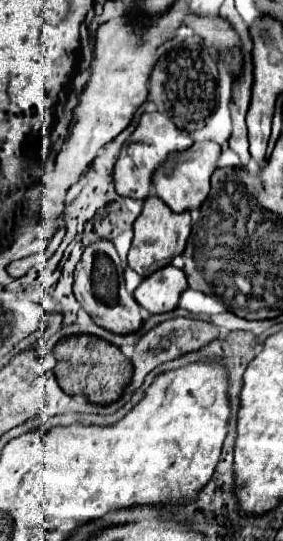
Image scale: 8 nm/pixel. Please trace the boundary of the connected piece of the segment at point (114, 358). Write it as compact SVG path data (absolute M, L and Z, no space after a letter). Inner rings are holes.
M74 336L68 338L64 342L60 342L54 350L56 354L56 380L60 384L60 388L70 394L82 394L88 398L88 402L92 404L112 404L116 402L124 388L130 384L132 380L132 362L120 352L120 348L96 338L96 336Z

